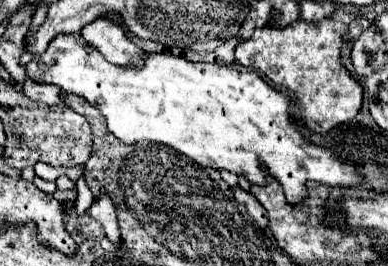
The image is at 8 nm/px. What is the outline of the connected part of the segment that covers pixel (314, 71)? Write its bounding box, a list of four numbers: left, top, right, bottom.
[235,19,363,133]

